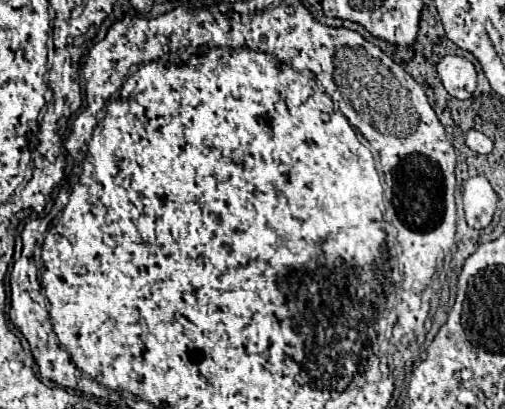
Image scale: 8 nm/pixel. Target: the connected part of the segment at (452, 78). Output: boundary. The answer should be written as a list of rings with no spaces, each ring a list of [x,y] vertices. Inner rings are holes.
[[[445,55],[437,65],[439,79],[447,93],[457,99],[469,99],[477,87],[477,73],[471,61],[457,57],[457,55]]]

